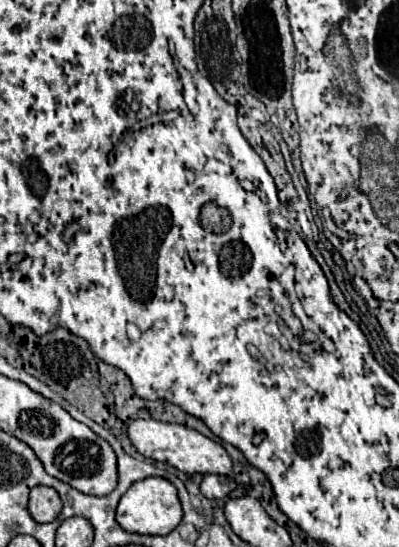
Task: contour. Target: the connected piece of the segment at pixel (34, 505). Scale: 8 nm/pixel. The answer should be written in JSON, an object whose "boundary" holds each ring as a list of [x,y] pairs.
{"boundary":[[[42,485],[40,487],[34,487],[30,491],[28,511],[30,511],[30,517],[34,521],[38,521],[38,523],[50,523],[62,511],[60,495],[52,487],[42,487]]]}

